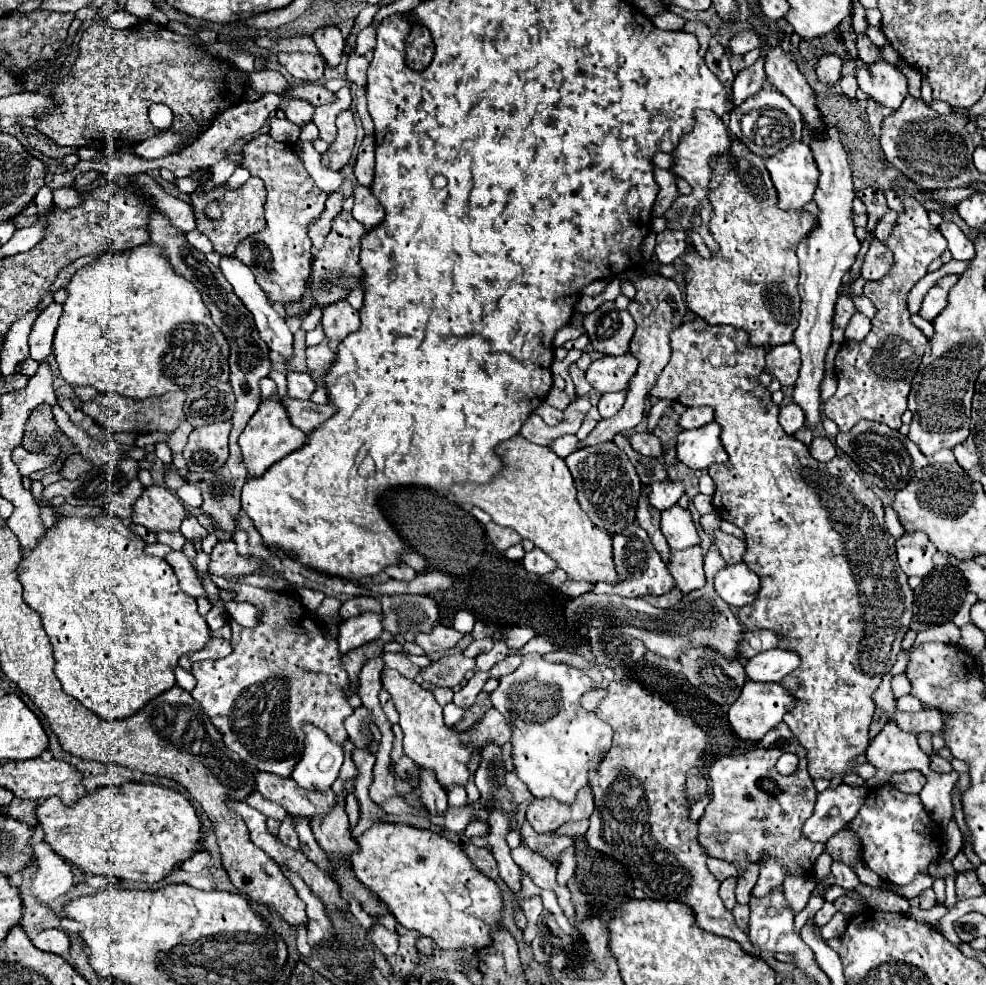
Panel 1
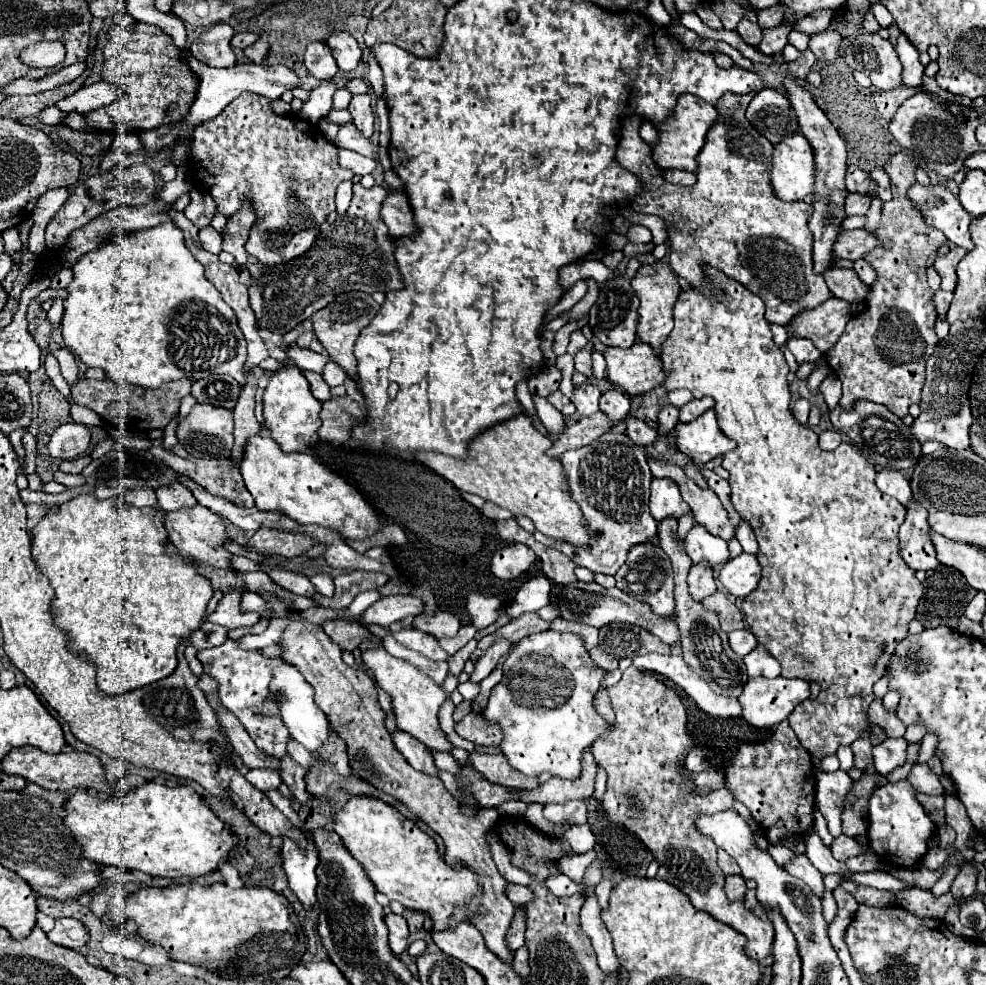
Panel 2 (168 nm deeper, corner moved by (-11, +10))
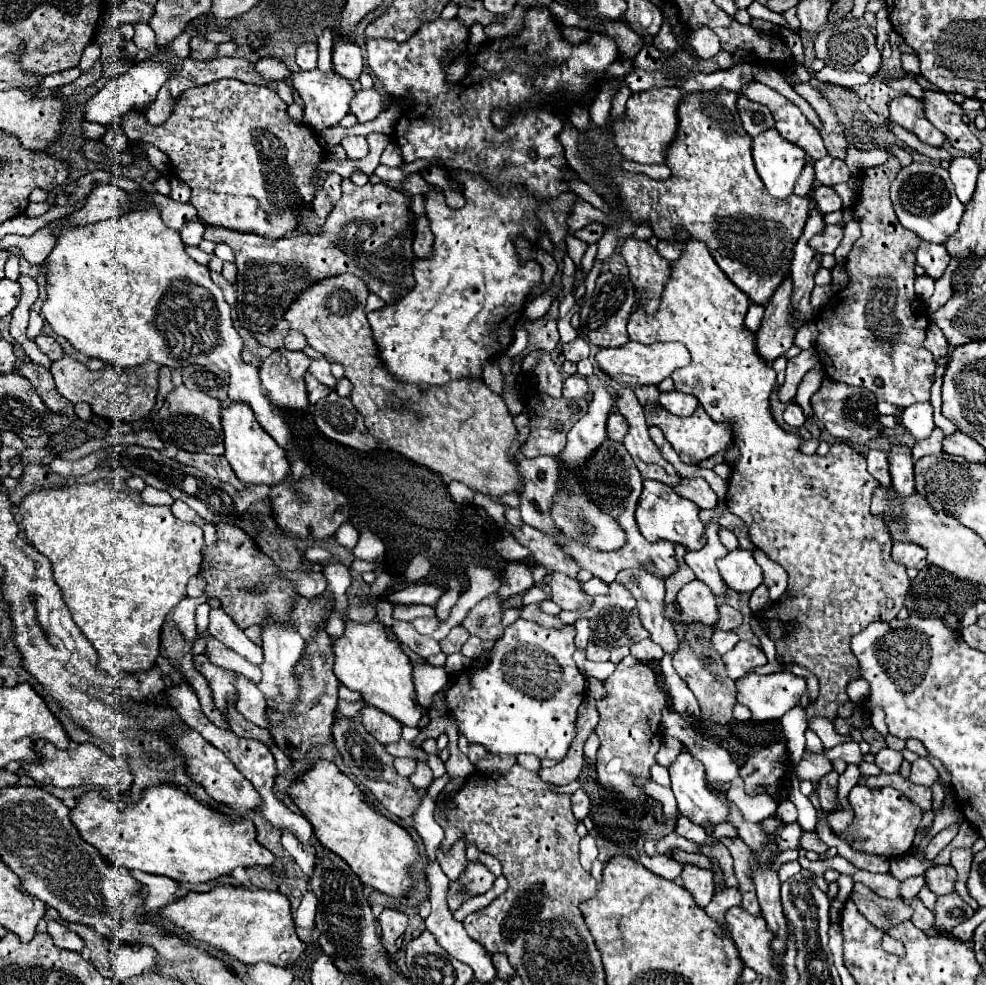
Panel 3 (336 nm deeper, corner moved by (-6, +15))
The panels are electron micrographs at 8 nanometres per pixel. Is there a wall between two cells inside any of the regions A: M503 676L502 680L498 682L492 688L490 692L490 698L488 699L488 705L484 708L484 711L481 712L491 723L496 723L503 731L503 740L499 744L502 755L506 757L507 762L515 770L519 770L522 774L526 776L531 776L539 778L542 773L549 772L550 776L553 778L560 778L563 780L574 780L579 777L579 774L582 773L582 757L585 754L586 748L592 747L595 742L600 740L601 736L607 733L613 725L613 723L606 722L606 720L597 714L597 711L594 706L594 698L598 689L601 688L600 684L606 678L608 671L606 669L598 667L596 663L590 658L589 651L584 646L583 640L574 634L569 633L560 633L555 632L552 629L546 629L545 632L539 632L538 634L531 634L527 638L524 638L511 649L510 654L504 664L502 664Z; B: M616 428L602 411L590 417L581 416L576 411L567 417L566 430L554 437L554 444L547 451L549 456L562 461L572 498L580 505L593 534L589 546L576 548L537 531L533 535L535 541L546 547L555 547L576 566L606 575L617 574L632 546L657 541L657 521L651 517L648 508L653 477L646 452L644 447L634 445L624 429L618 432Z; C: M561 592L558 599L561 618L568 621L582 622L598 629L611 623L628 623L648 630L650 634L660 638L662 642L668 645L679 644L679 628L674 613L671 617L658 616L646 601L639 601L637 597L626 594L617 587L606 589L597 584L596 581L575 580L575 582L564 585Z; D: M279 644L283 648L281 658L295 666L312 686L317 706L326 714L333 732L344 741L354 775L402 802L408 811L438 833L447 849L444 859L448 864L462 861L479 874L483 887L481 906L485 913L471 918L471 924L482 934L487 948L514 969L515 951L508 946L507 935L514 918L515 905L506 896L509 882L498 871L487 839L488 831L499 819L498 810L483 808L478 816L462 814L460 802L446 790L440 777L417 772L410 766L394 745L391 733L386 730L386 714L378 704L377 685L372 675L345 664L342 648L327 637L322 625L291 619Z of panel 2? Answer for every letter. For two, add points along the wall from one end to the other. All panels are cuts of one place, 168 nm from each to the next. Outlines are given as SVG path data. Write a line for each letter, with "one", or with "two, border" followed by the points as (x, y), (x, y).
A: one
B: two, border (616, 429), (606, 431), (590, 443), (568, 449), (558, 457)
C: one
D: one

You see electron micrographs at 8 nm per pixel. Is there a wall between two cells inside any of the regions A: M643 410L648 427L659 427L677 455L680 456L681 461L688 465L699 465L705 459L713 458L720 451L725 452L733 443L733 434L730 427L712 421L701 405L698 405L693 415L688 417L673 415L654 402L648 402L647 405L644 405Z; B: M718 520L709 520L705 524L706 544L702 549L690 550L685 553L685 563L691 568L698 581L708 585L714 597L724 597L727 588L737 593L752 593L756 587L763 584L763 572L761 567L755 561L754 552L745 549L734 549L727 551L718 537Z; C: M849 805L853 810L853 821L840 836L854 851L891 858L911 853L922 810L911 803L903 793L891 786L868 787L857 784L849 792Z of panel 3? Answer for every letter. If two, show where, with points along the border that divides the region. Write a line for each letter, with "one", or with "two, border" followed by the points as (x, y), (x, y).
A: one
B: two, border (730, 551), (716, 563), (717, 570), (728, 587)
C: one

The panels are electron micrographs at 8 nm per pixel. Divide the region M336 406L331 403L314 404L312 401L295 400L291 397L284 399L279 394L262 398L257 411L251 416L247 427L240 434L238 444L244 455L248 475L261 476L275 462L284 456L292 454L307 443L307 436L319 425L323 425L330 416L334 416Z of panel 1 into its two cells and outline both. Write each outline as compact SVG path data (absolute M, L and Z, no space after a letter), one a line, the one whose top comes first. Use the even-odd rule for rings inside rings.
M277 393L268 398L262 398L257 411L251 416L247 427L243 429L243 433L239 436L238 444L244 455L248 475L261 476L275 462L299 450L307 443L308 434L291 424L291 419L283 405L283 400Z
M285 397L283 405L291 419L291 424L308 434L319 425L323 425L330 416L334 416L336 406L331 403L314 404L312 401L295 400Z

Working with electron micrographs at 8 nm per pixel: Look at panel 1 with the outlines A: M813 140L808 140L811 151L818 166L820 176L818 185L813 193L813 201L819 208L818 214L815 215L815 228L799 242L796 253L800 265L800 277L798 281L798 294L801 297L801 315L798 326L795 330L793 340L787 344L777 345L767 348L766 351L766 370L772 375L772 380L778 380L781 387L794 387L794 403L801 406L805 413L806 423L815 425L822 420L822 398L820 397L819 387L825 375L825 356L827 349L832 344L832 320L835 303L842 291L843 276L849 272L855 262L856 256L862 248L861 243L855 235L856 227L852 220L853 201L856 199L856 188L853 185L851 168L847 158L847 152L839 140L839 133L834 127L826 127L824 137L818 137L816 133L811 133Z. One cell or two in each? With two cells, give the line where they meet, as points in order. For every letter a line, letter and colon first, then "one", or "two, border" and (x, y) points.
A: two, border (792, 340), (799, 351), (800, 361), (798, 377), (794, 386)

